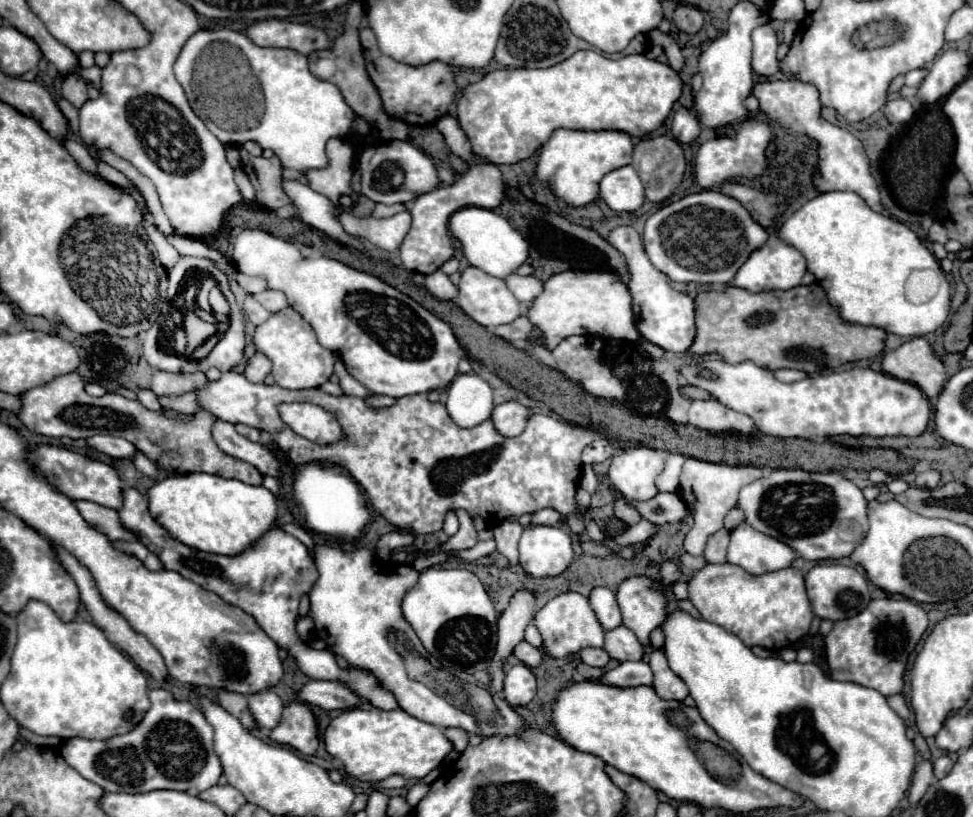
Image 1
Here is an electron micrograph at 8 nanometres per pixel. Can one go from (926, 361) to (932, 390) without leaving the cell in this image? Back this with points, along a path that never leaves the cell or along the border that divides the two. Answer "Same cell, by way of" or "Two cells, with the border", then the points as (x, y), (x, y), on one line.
Same cell, by way of (932, 375)

